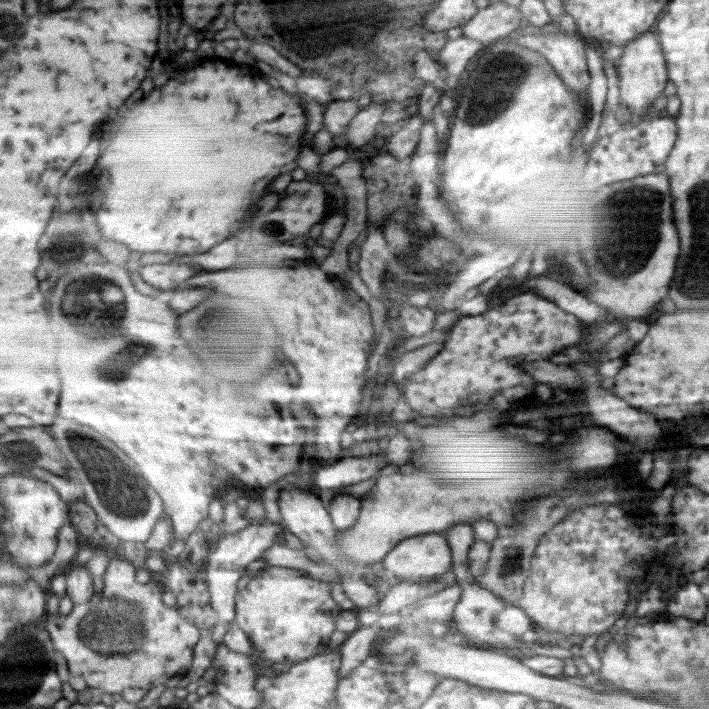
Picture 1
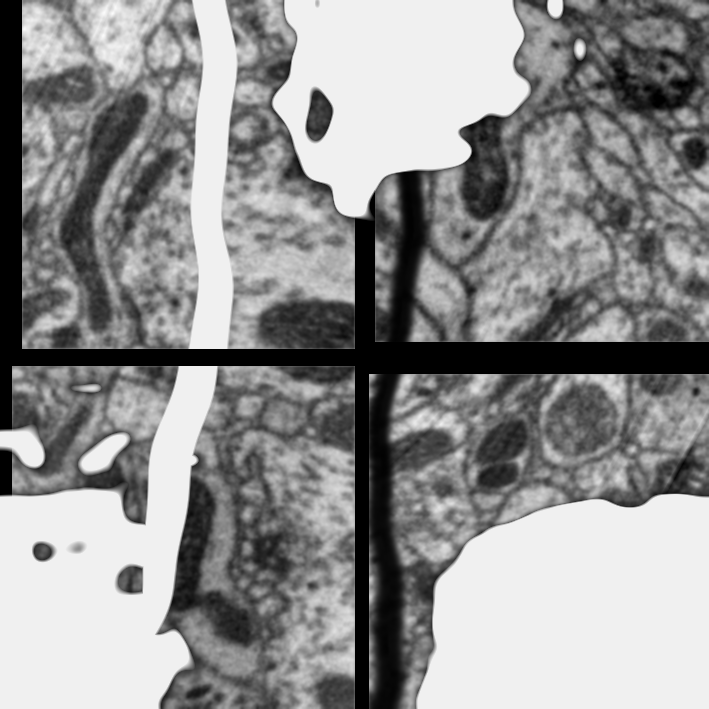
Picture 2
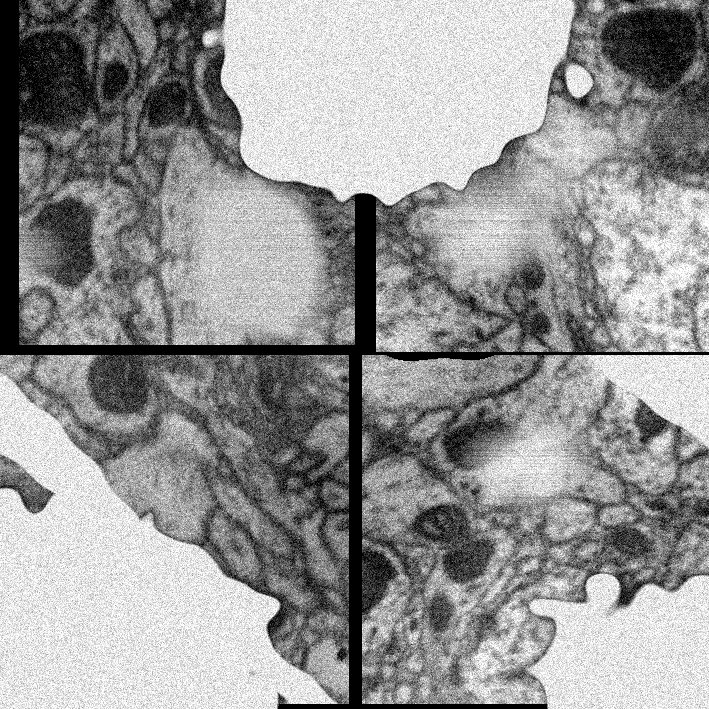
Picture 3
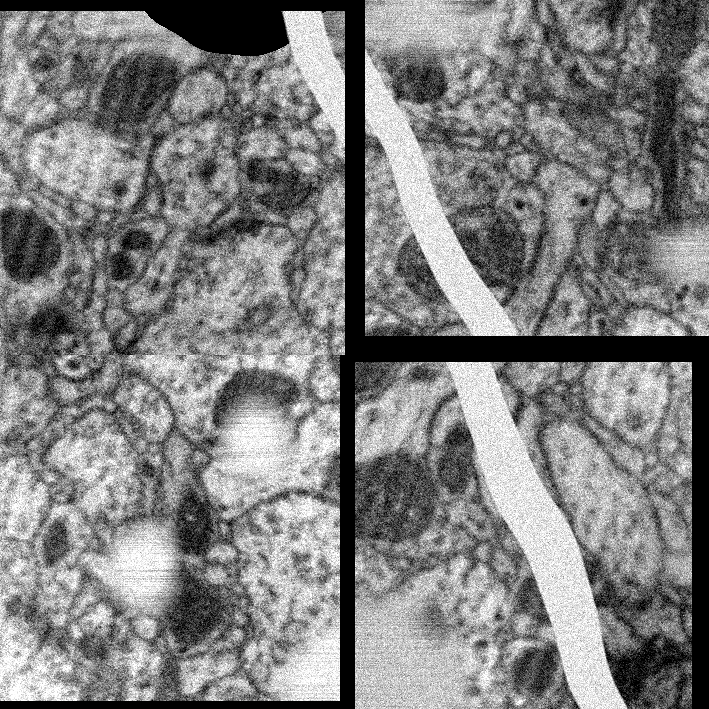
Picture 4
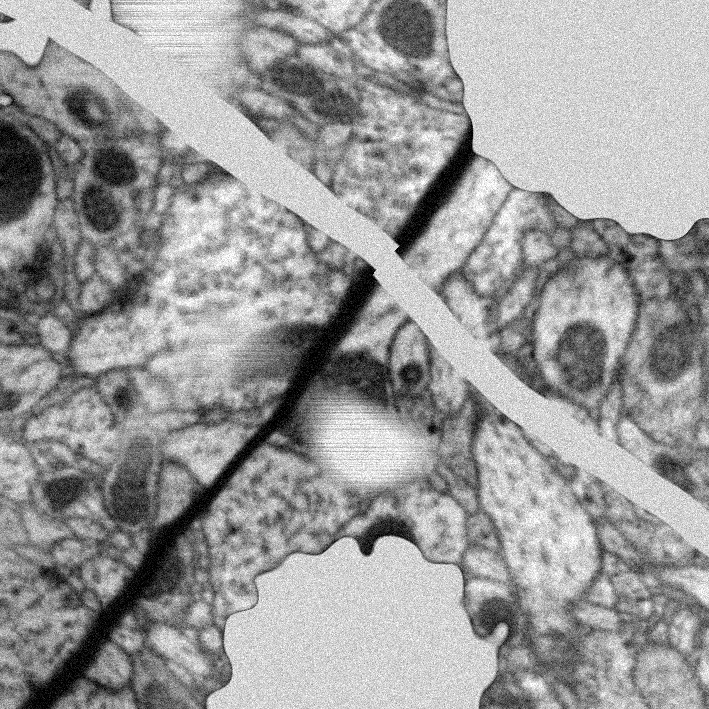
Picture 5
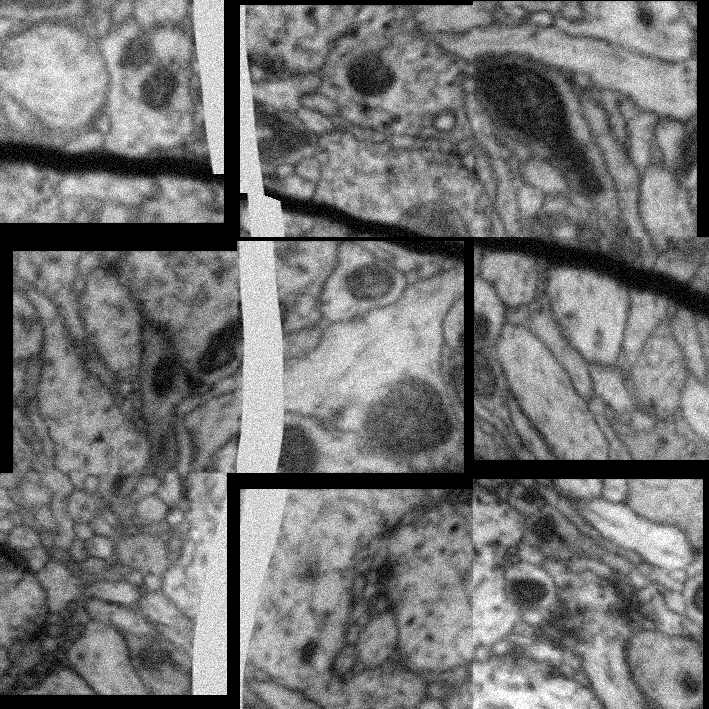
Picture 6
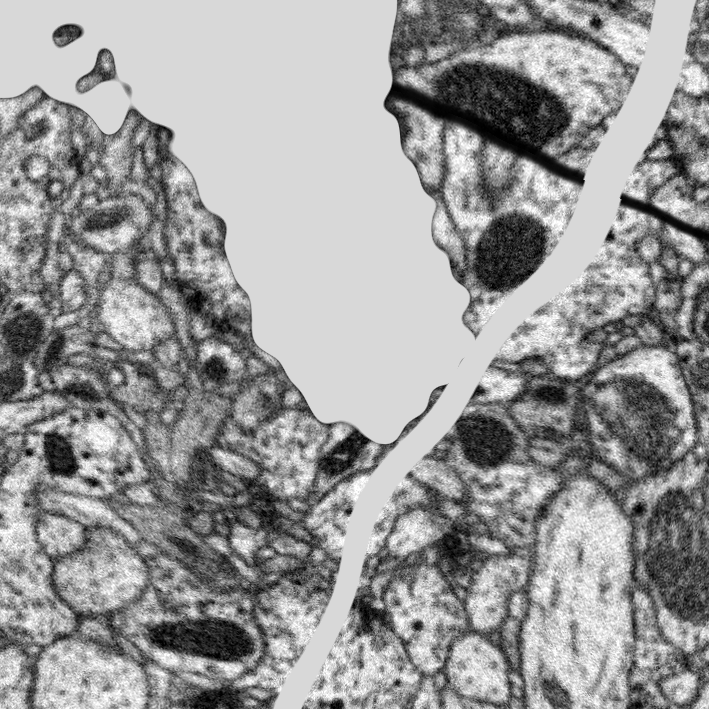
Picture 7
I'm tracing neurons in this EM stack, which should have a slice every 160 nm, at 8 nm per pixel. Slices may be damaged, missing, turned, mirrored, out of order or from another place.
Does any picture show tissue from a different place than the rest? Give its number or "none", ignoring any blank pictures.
1

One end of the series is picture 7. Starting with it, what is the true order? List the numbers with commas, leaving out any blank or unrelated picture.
7, 2, 3, 5, 4, 6

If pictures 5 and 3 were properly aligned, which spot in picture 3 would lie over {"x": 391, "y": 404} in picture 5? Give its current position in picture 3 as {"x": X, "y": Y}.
{"x": 95, "y": 87}

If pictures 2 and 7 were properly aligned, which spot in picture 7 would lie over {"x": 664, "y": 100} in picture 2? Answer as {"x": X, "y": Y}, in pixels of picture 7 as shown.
{"x": 707, "y": 157}

